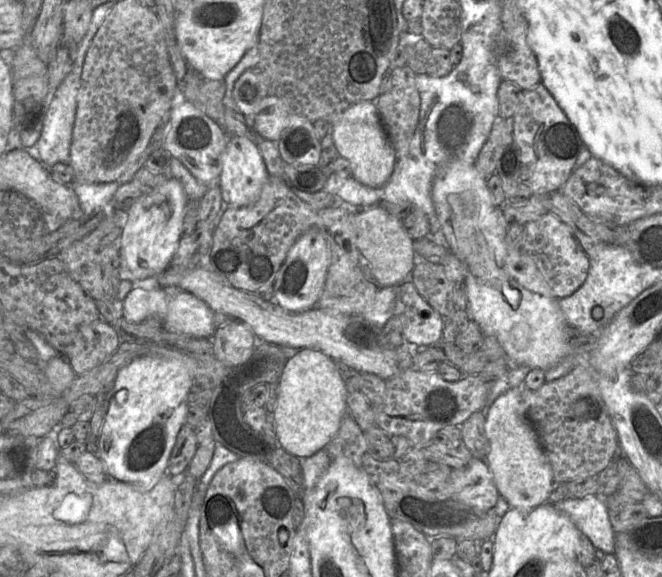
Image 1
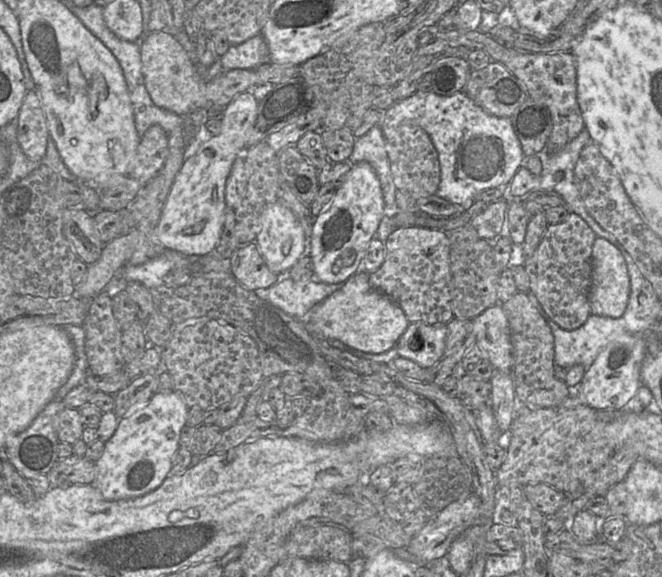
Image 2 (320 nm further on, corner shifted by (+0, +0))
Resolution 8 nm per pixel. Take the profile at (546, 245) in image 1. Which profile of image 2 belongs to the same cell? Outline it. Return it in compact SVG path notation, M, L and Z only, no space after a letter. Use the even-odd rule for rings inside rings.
M570 213L560 224L549 224L533 255L524 262L530 280L530 291L537 297L547 315L562 329L575 330L590 316L592 283L592 249L597 235L578 214Z

